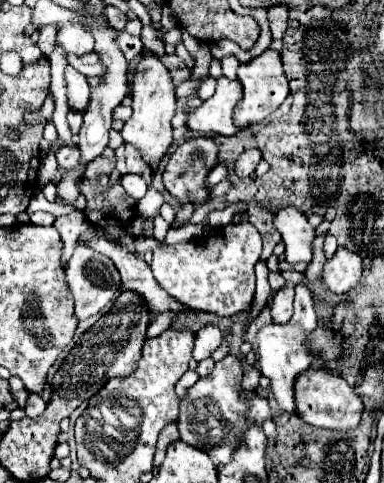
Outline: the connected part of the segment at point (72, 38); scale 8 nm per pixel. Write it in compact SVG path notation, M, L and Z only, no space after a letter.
M65 22L57 32L57 44L67 52L85 54L93 50L93 36L91 32L85 32L83 26L77 26L75 22Z

